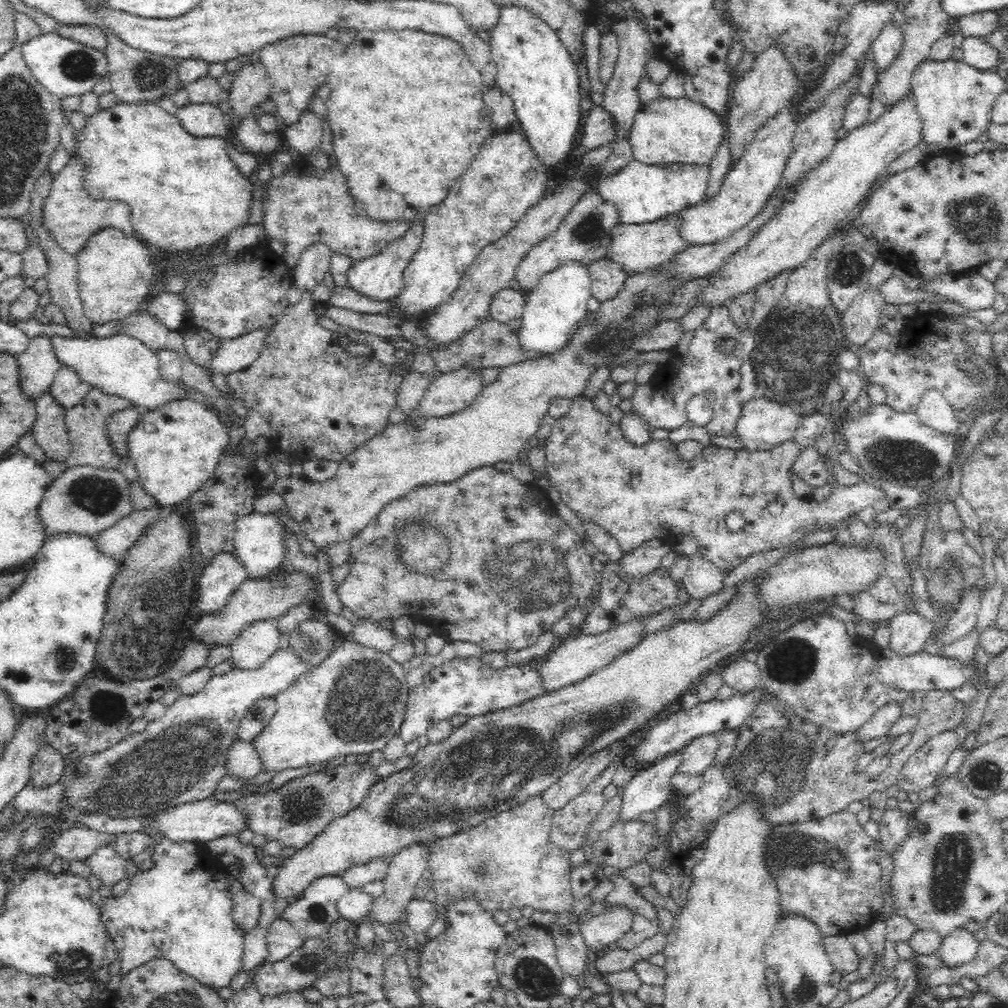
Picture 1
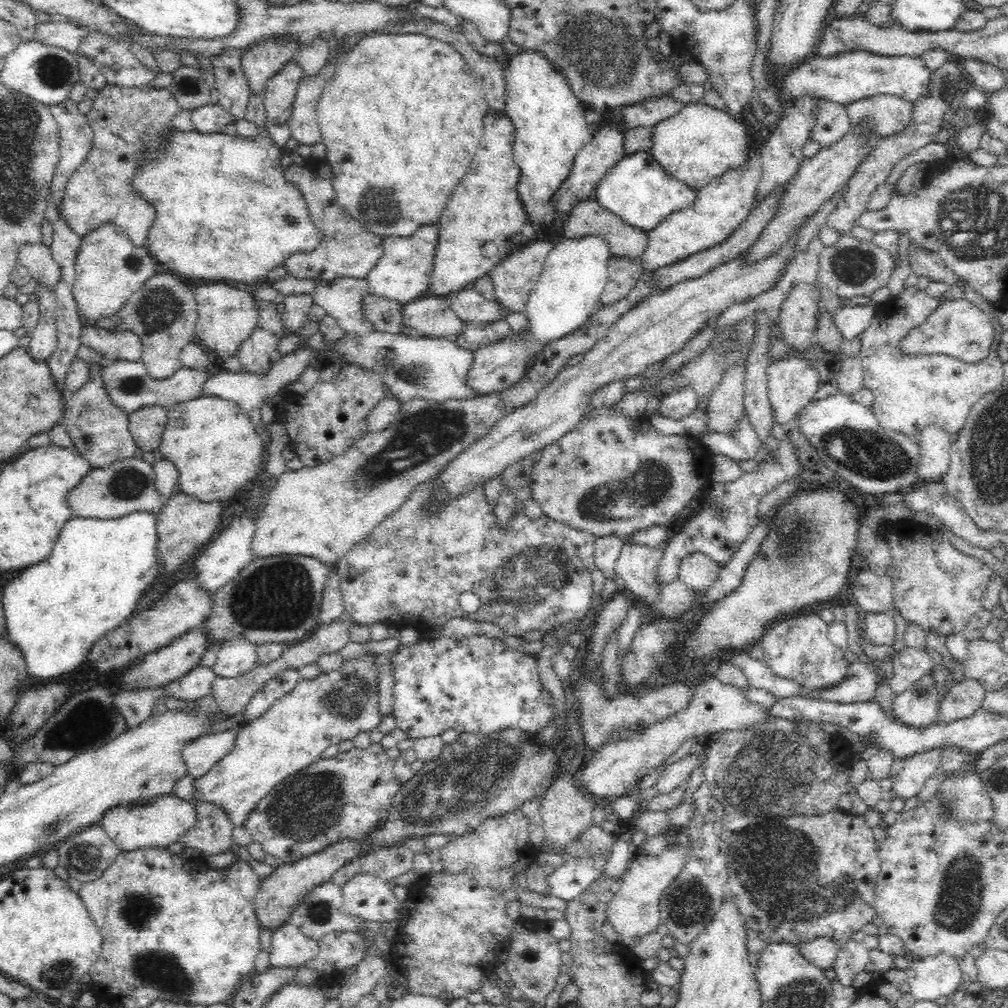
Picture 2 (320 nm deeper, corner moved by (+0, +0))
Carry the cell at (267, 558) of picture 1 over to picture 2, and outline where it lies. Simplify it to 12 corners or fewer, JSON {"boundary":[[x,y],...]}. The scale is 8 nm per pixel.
{"boundary":[[236,516],[197,556],[203,588],[216,593],[256,558],[256,520]]}

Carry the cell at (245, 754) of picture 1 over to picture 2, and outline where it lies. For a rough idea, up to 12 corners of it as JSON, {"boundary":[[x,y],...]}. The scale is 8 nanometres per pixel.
{"boundary":[[243,728],[206,734],[182,752],[188,774],[202,778],[234,748]]}

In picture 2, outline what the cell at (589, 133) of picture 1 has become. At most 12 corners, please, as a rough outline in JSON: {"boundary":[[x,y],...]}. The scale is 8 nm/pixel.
{"boundary":[[652,98],[622,107],[626,130],[653,127],[682,110],[672,99]]}

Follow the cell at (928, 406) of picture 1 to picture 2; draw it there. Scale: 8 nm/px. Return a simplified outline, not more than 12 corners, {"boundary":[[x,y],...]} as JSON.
{"boundary":[[928,424],[918,438],[920,484],[936,483],[950,464],[950,433]]}

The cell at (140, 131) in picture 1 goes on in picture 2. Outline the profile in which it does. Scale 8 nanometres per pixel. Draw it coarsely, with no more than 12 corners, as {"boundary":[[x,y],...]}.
{"boundary":[[166,127],[129,185],[182,276],[262,284],[322,235],[273,140]]}

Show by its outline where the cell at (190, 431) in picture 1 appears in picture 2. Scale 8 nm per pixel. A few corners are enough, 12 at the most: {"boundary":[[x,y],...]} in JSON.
{"boundary":[[234,402],[167,409],[156,452],[176,492],[232,498],[259,479],[262,437]]}

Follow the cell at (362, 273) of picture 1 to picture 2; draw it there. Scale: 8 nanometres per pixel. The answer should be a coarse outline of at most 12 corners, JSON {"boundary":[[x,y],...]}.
{"boundary":[[437,225],[383,240],[369,292],[403,304],[429,288]]}

